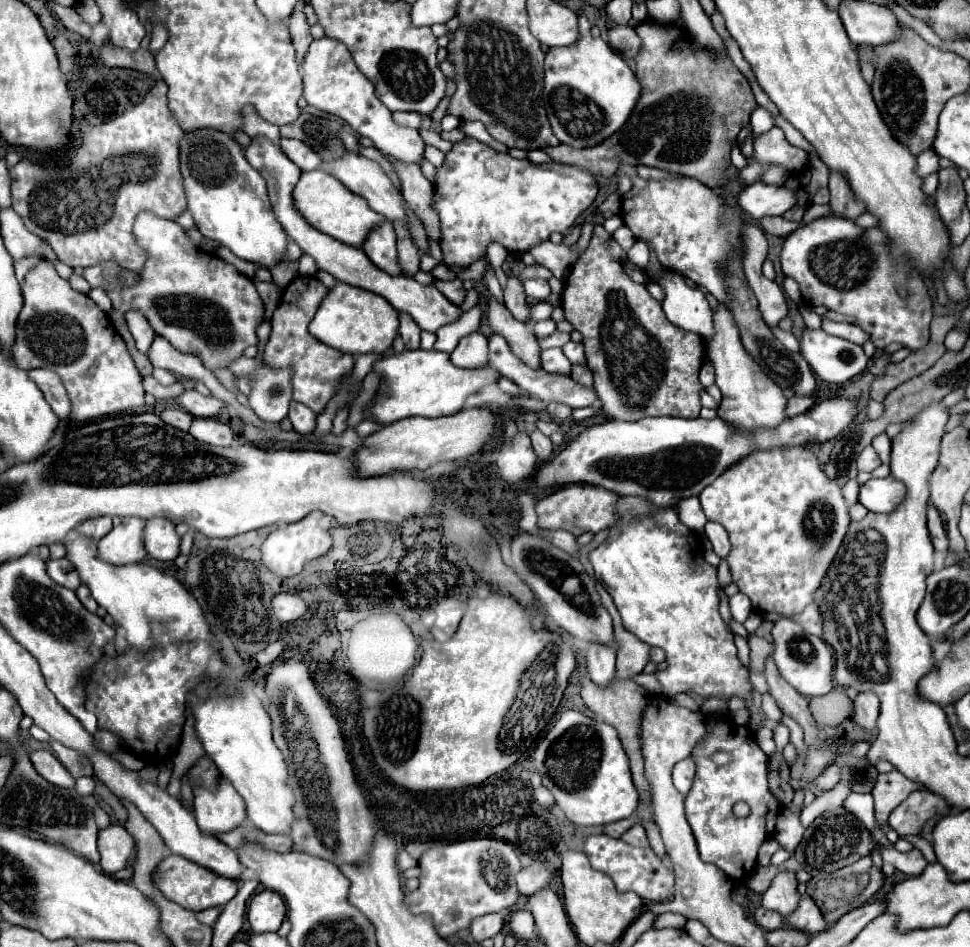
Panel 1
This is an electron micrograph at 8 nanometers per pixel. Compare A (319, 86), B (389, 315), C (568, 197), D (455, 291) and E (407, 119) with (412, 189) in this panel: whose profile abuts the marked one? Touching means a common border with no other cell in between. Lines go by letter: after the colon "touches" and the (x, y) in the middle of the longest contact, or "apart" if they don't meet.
A: touches (402, 162)
B: apart
C: touches (437, 212)
D: apart
E: apart

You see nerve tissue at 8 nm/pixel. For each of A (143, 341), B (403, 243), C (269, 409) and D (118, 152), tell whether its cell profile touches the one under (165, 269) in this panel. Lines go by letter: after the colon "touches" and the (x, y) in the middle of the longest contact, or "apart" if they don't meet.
A: touches (144, 317)
B: apart
C: touches (234, 359)
D: touches (134, 236)

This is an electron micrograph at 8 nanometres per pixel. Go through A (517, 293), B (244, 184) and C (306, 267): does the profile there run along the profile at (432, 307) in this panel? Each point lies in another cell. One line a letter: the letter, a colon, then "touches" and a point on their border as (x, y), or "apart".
A: apart
B: touches (266, 193)
C: touches (312, 260)

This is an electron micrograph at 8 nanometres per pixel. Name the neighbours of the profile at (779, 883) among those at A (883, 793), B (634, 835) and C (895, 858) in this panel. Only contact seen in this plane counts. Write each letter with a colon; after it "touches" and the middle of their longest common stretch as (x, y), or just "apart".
A: apart
B: apart
C: apart

